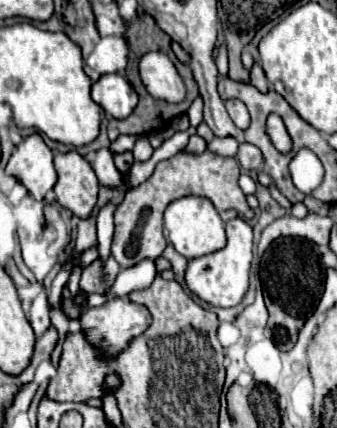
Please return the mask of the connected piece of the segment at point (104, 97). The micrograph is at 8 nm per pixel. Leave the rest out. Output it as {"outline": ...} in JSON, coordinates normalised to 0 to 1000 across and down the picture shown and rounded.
{"outline":[[[303,175],[273,199],[273,231],[297,236],[297,250],[338,278],[380,273],[409,241],[404,213],[362,175]]]}

